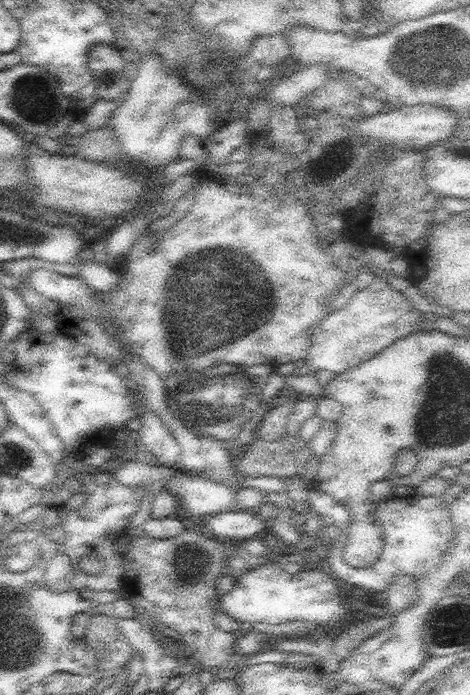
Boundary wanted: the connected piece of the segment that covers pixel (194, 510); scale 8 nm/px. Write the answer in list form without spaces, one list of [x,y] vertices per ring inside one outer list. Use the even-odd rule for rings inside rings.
[[[179,475],[163,487],[178,496],[181,508],[189,516],[206,518],[218,512],[239,509],[236,491],[231,489],[230,482],[211,482],[197,476]]]

